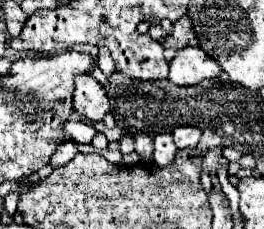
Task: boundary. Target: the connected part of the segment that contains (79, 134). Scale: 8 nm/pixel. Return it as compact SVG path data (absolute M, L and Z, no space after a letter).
M69 118L67 124L69 124L67 134L71 134L79 144L91 144L91 140L95 136L95 128L91 124L79 122L77 118Z

